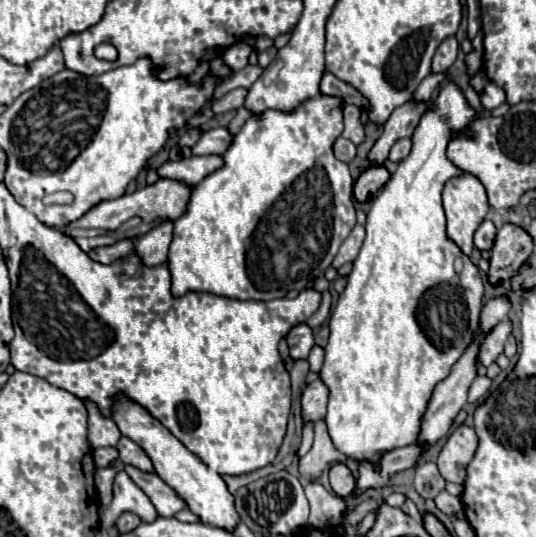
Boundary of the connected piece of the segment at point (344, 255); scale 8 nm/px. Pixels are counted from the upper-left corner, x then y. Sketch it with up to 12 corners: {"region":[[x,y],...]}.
{"region":[[355,225],[339,247],[333,267],[353,261],[365,239],[365,227]]}

